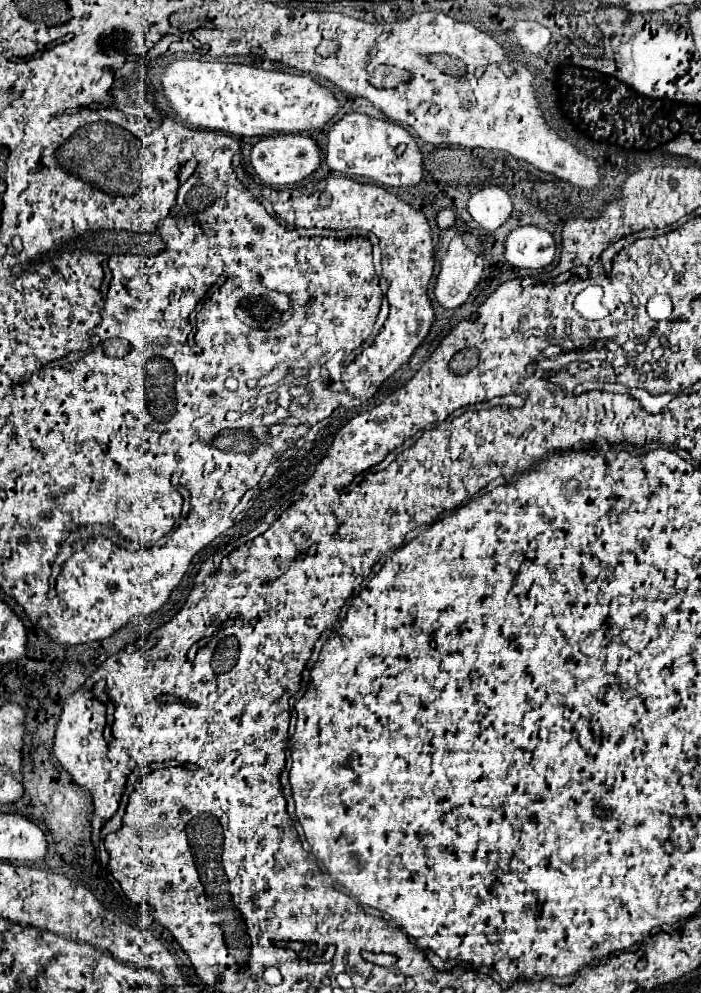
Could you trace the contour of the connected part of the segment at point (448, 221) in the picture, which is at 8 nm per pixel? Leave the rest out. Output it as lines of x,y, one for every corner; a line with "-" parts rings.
442,208
437,213
436,222
439,224
439,228
447,228
447,226
453,226
455,221
456,213
451,208

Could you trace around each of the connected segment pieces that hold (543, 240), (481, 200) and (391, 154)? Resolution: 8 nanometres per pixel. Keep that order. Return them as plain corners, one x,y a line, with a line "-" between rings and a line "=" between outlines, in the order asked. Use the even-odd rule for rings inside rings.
519,226
505,238
505,260
515,268
539,270
555,258
555,240
537,226
=
485,186
471,196
467,210
485,230
497,230
511,214
511,198
497,186
=
345,114
327,132
325,164
345,176
371,178
385,186
415,186
421,180
423,162
415,138
399,124
365,114

